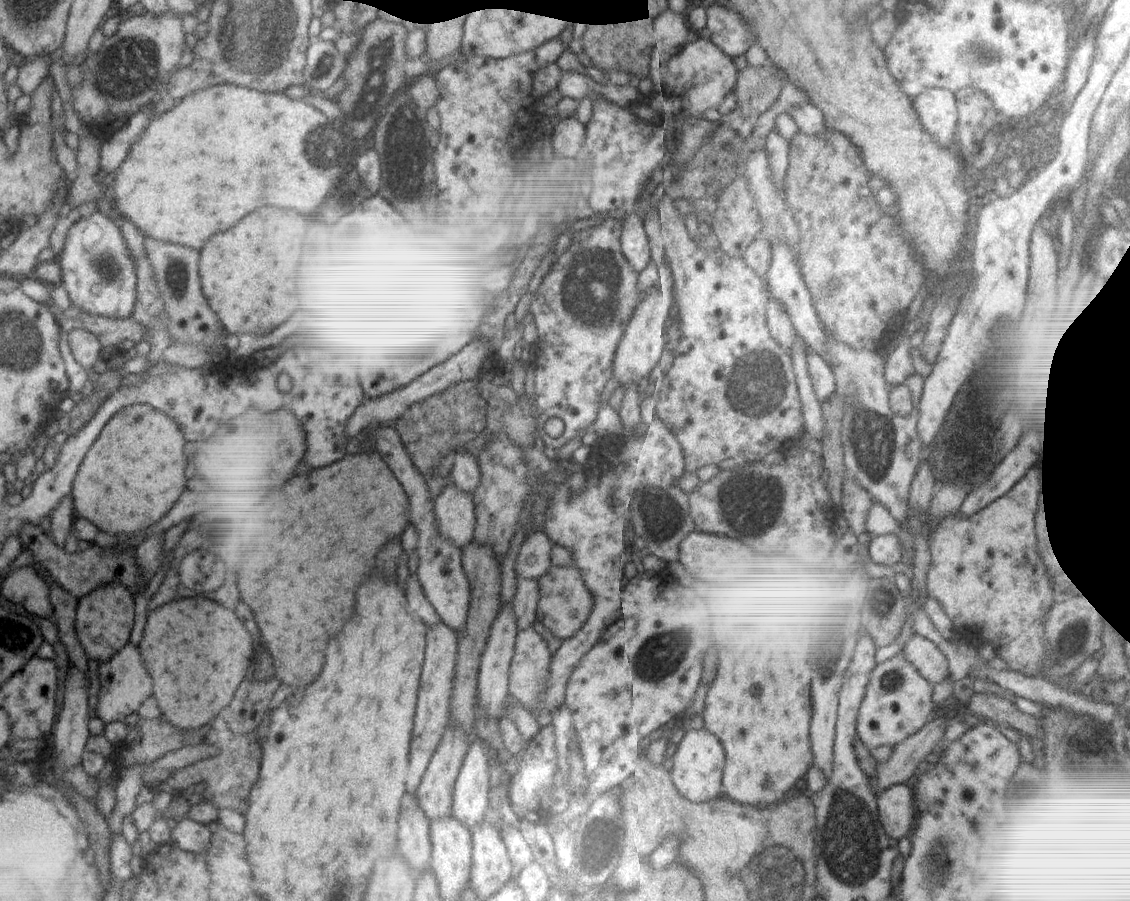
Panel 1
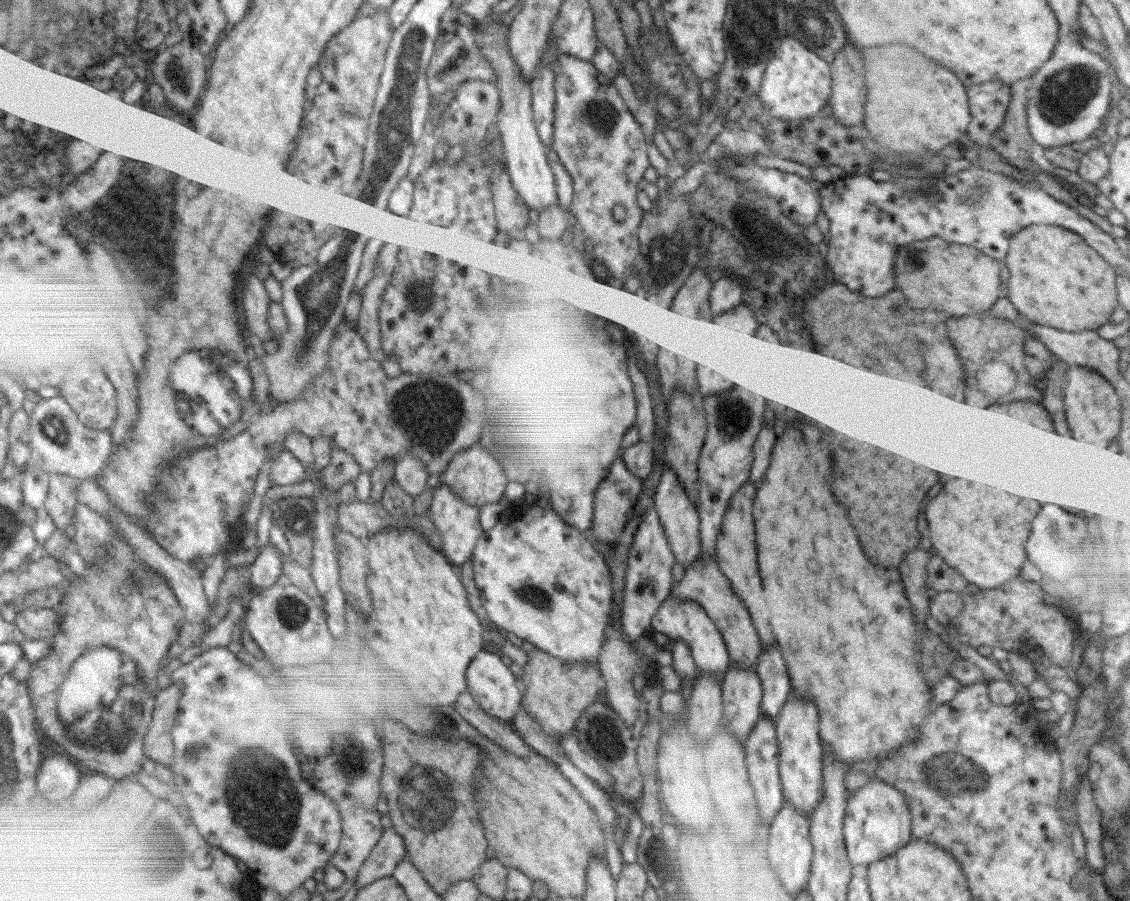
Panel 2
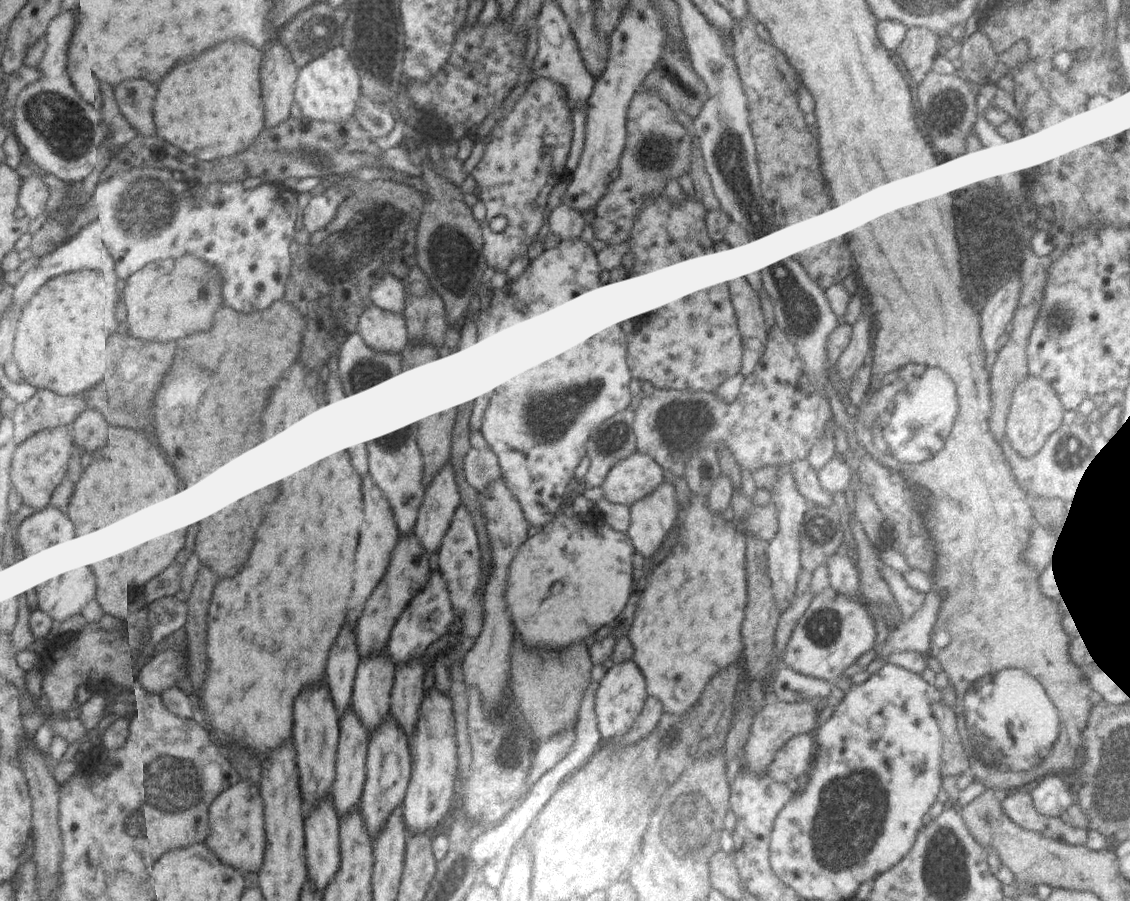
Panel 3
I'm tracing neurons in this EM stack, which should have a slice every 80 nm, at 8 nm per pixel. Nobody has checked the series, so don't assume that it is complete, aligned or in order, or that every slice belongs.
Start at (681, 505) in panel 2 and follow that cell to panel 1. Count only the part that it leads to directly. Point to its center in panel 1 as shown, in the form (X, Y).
(493, 688)

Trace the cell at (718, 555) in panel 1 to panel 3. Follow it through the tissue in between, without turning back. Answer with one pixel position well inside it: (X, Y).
(636, 476)

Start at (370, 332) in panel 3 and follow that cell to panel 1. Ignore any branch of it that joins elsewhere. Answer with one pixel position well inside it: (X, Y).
(456, 510)

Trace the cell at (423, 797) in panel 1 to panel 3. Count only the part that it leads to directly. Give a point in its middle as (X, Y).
(407, 570)

